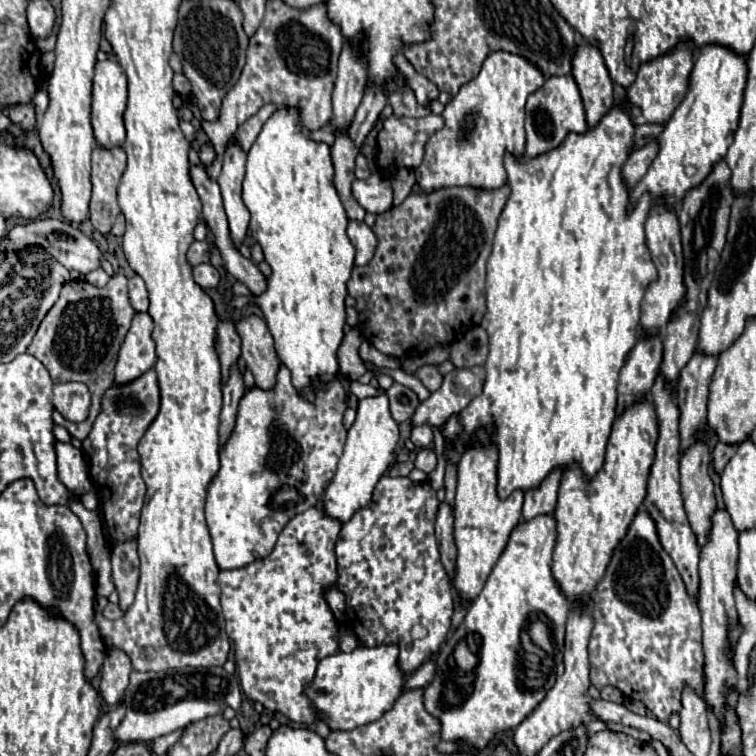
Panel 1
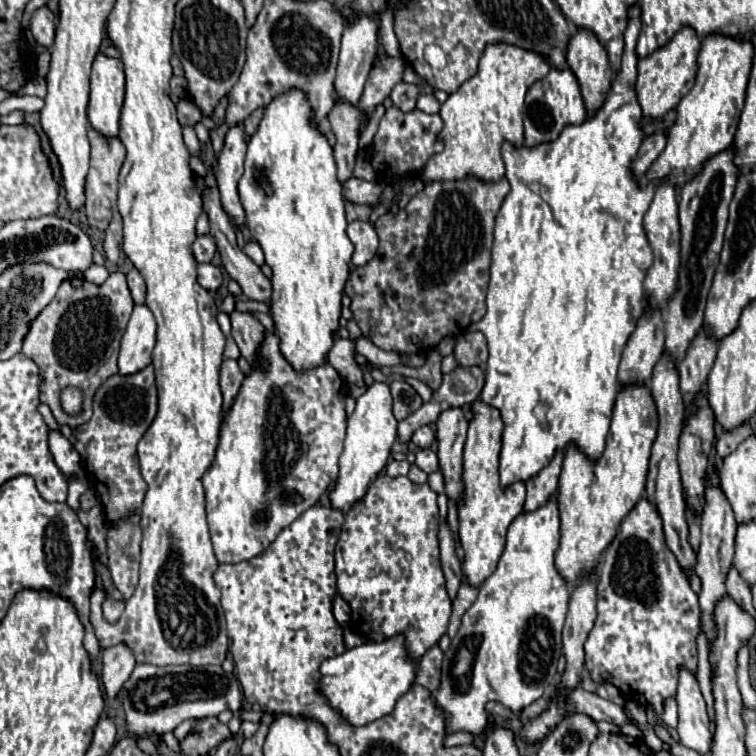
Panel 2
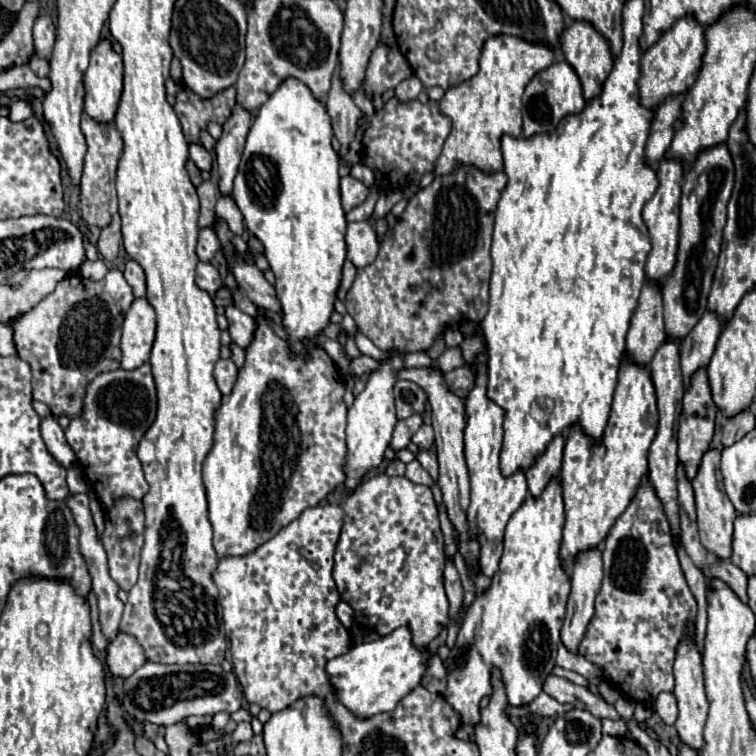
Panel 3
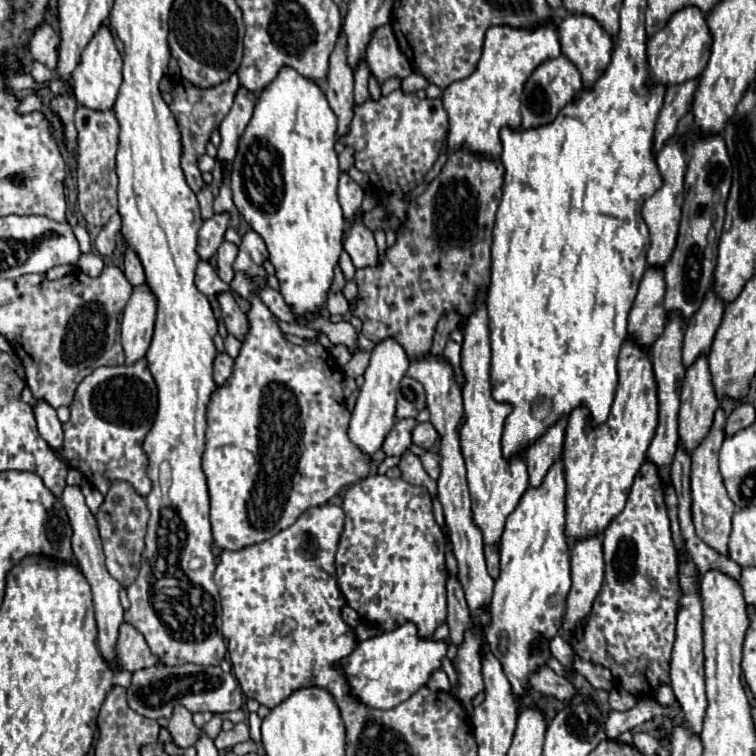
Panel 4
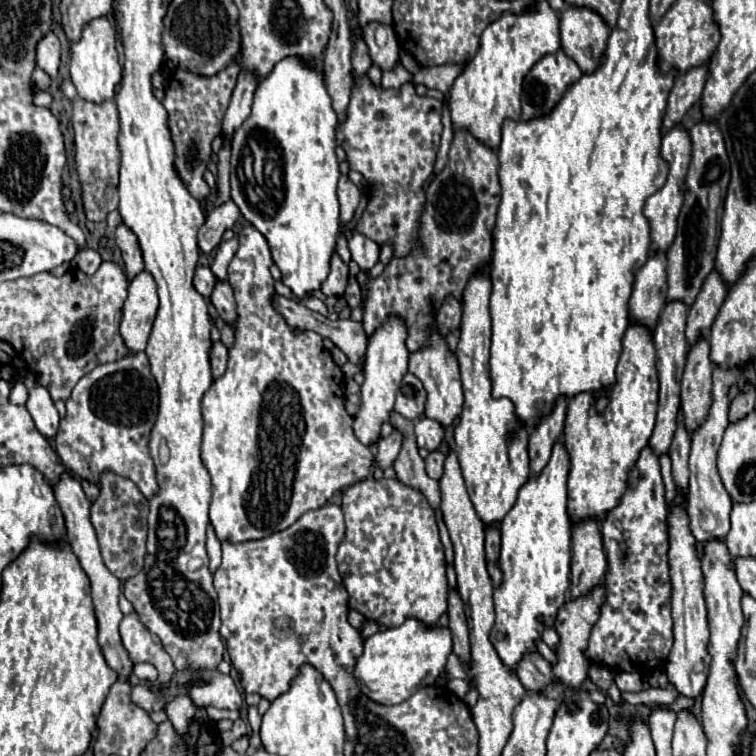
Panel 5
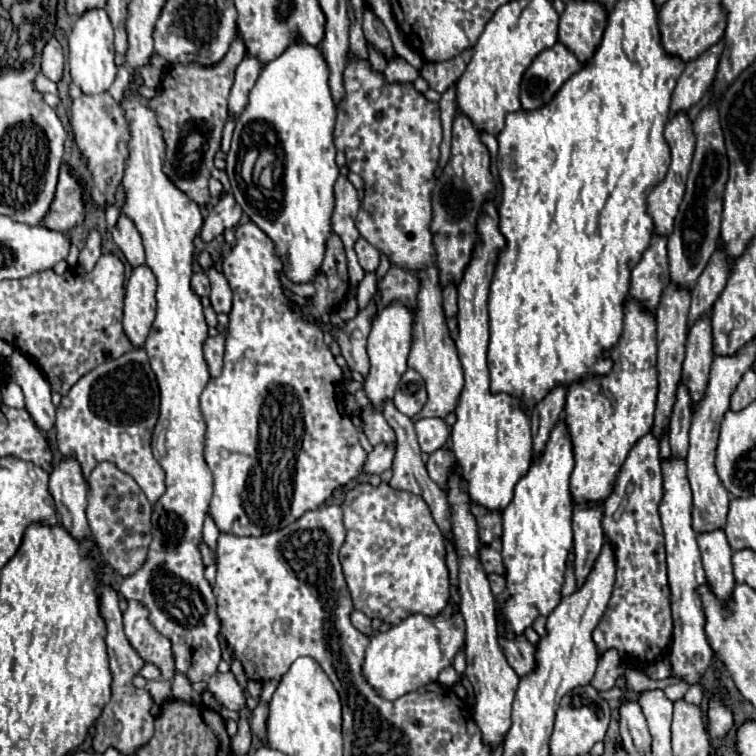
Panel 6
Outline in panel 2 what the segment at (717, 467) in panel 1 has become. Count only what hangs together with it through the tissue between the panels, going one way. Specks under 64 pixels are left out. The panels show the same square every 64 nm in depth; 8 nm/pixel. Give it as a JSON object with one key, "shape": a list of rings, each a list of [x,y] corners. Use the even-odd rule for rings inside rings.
{"shape":[[[742,424],[742,426],[736,428],[734,432],[724,432],[724,434],[718,438],[718,442],[716,442],[716,456],[722,460],[724,456],[728,456],[728,452],[734,452],[736,446],[738,446],[742,440],[746,440],[750,434],[752,434],[750,424]]]}

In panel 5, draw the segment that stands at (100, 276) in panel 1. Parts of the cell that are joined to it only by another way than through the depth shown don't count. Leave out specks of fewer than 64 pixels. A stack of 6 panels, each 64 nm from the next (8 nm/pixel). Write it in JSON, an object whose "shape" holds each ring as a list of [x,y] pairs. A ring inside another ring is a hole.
{"shape":[[[84,248],[84,250],[80,250],[80,252],[76,254],[74,262],[76,262],[76,266],[78,266],[82,272],[86,272],[88,276],[92,276],[92,274],[94,274],[94,272],[100,268],[102,258],[100,258],[100,254],[98,254],[96,250]]]}

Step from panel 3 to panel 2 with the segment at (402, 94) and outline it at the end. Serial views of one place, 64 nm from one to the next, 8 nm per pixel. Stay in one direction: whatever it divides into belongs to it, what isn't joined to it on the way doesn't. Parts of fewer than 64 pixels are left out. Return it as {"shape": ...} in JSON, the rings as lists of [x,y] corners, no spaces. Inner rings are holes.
{"shape":[[[400,82],[400,84],[396,84],[396,88],[392,88],[390,98],[392,98],[392,102],[396,104],[396,108],[400,108],[402,112],[410,112],[412,108],[416,108],[418,86],[414,86],[414,84],[406,84],[406,82]]]}

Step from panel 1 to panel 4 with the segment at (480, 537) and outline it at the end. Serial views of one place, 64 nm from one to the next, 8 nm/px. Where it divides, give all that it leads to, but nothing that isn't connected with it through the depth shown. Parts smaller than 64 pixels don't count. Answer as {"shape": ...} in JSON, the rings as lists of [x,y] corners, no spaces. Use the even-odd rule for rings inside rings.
{"shape":[[[480,296],[478,310],[468,318],[466,330],[464,330],[464,342],[462,342],[462,372],[466,376],[464,384],[464,422],[460,428],[460,446],[462,456],[466,462],[468,472],[468,486],[472,494],[472,520],[482,530],[484,536],[484,556],[488,564],[488,574],[498,576],[500,568],[500,554],[498,554],[498,542],[504,532],[506,518],[514,512],[516,504],[520,502],[520,496],[528,490],[528,472],[526,462],[518,456],[514,460],[504,460],[502,456],[502,428],[504,420],[510,414],[510,404],[500,404],[490,394],[490,329],[488,328],[488,316],[486,306]]]}

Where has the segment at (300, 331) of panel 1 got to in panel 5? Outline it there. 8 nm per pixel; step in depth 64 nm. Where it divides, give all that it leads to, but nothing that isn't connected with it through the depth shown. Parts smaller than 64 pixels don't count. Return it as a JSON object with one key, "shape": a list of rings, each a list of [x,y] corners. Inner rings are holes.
{"shape":[[[298,58],[280,60],[268,78],[260,80],[254,92],[254,106],[248,120],[236,130],[232,138],[232,202],[240,208],[242,216],[268,240],[272,260],[282,272],[282,284],[292,290],[300,300],[310,296],[314,290],[320,290],[320,284],[328,278],[332,252],[336,252],[336,238],[340,234],[340,206],[336,198],[338,182],[338,158],[336,158],[336,124],[338,116],[332,110],[330,96],[326,92],[322,72],[314,70],[310,62]],[[264,152],[262,172],[270,176],[254,176],[254,170],[248,170],[246,156]]]}

